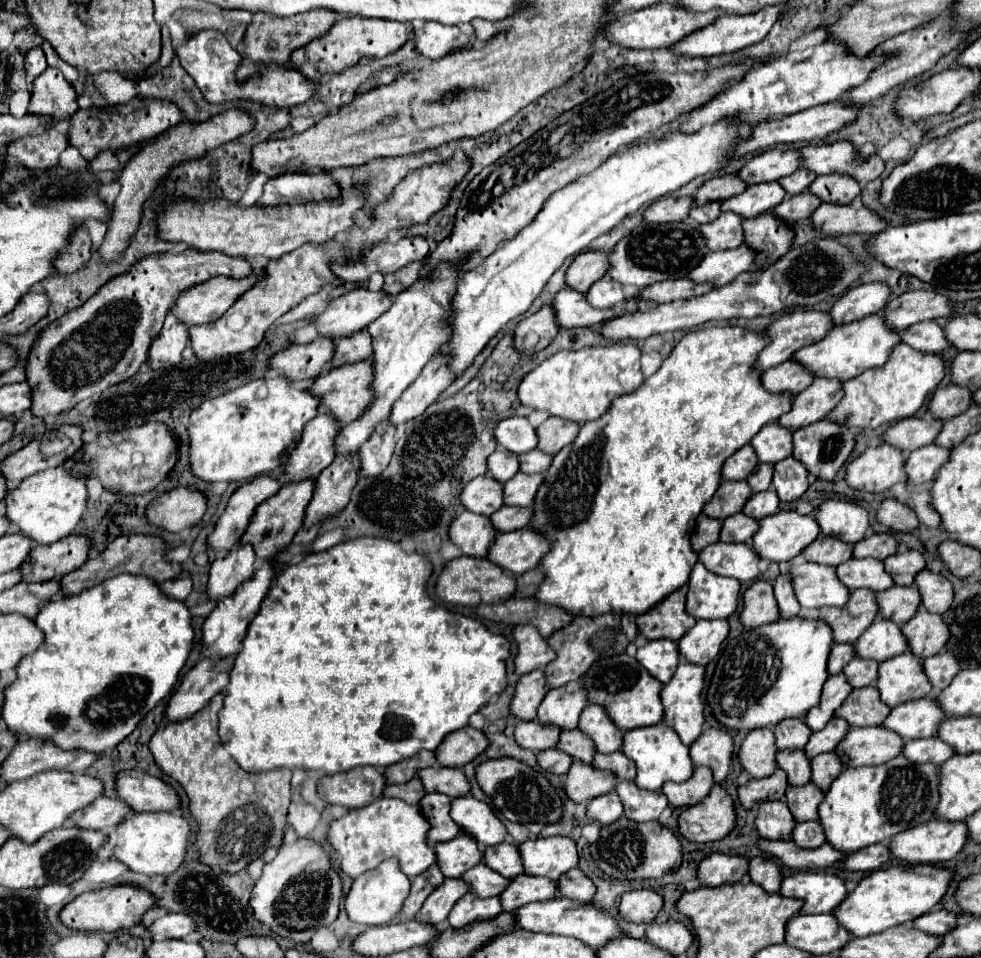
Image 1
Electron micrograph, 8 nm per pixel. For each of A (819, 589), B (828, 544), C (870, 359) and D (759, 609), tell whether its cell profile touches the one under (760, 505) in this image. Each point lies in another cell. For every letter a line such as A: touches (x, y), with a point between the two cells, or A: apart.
A: apart
B: apart
C: apart
D: apart

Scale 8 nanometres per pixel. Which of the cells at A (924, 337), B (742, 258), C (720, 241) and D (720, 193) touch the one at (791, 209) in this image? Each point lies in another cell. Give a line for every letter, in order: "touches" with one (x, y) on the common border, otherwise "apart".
A: apart
B: apart
C: apart
D: apart

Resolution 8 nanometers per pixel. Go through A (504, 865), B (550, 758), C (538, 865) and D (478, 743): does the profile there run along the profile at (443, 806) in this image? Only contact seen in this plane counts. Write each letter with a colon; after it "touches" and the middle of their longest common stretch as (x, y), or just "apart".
A: apart
B: apart
C: apart
D: apart

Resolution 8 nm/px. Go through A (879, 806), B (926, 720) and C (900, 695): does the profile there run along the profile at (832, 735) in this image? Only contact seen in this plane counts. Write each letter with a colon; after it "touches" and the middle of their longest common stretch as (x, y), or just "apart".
A: apart
B: apart
C: apart

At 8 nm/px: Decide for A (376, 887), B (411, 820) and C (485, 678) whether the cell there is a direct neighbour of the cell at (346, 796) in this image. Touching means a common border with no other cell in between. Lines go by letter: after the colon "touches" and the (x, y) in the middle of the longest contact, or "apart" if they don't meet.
A: apart
B: touches (365, 805)
C: touches (356, 767)

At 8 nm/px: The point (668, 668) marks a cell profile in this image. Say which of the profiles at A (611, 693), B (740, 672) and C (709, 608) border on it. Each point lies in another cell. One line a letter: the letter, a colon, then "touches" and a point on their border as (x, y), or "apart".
A: touches (647, 671)
B: apart
C: apart

